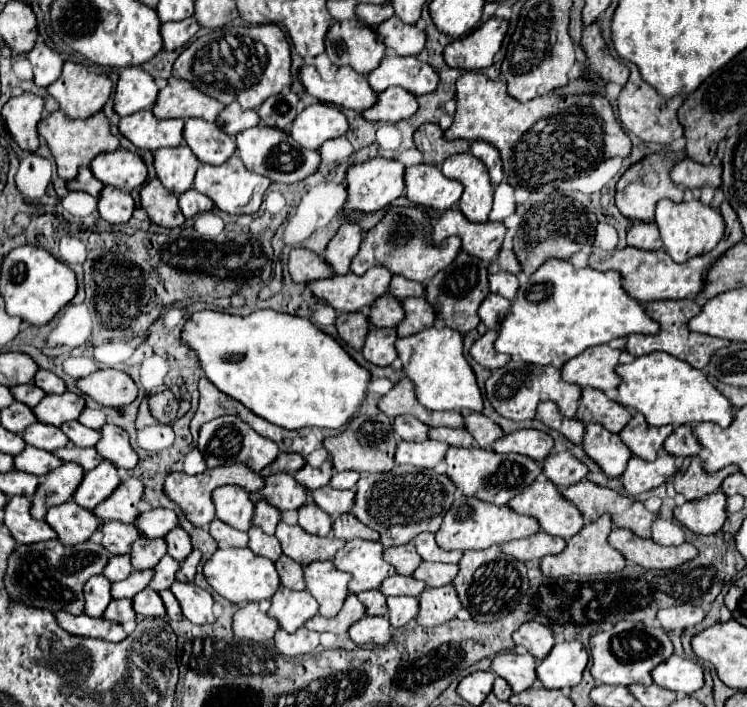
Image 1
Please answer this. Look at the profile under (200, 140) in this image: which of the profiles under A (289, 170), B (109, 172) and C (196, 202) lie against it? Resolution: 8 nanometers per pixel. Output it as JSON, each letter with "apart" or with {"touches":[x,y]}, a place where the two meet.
{"A":{"touches":[235,145]},"B":"apart","C":"apart"}

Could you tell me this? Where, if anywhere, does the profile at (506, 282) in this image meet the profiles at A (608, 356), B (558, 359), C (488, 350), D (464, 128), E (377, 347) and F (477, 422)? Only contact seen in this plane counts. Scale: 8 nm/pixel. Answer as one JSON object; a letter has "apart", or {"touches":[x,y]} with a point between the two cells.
{"A":"apart","B":{"touches":[516,293]},"C":"apart","D":"apart","E":"apart","F":"apart"}

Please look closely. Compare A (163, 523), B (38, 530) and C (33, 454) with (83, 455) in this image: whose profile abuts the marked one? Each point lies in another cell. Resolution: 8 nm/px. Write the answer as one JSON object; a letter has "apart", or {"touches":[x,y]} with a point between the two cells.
{"A":"apart","B":"apart","C":{"touches":[59,456]}}

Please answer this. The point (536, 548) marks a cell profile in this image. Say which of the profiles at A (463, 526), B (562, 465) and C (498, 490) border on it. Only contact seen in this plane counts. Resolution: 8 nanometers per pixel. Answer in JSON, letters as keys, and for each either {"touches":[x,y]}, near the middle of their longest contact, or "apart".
{"A":{"touches":[521,538]},"B":"apart","C":"apart"}

